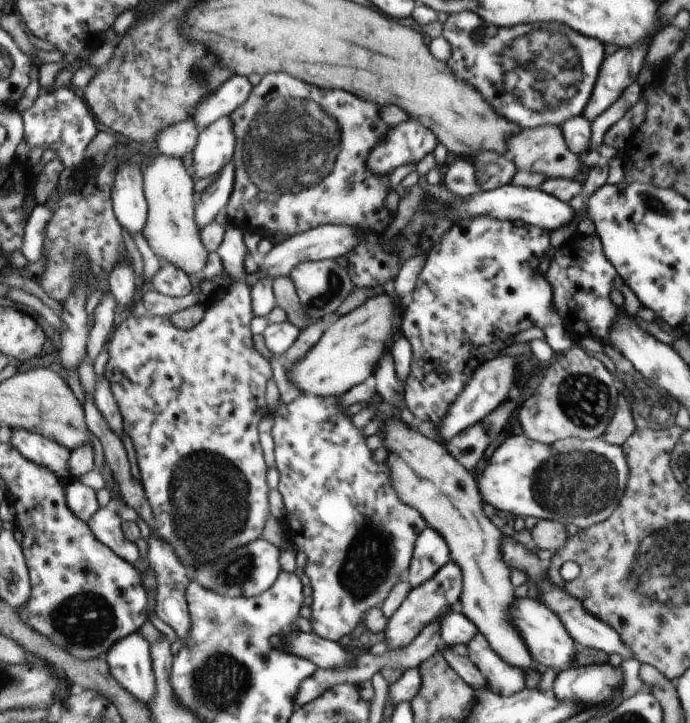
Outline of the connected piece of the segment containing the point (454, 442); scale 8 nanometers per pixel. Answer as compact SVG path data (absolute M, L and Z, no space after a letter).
M483 420L469 426L467 430L459 432L459 436L453 436L445 446L450 453L453 450L453 458L457 458L459 462L465 462L465 466L469 466L469 470L476 468L477 462L482 461L485 449L489 445L487 430L483 430L481 424L483 424Z

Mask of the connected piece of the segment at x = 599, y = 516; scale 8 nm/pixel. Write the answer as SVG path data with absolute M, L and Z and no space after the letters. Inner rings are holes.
M508 434L493 450L484 468L477 486L481 486L481 498L493 508L578 528L593 526L611 516L629 476L621 446L607 444L599 438L567 438L553 444L537 444L525 436Z

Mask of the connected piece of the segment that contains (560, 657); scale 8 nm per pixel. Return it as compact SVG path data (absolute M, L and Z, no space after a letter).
M517 598L517 602L512 605L510 613L512 614L513 626L524 638L524 643L528 646L533 661L538 663L539 667L550 667L561 671L571 666L571 663L575 661L575 644L573 644L573 639L555 612L538 600Z

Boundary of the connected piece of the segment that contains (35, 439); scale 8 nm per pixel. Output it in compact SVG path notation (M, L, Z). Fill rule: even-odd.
M19 428L11 429L10 442L25 458L35 464L43 464L44 468L49 468L64 483L71 479L69 460L72 458L72 451L67 450L65 446L36 431L19 430Z

